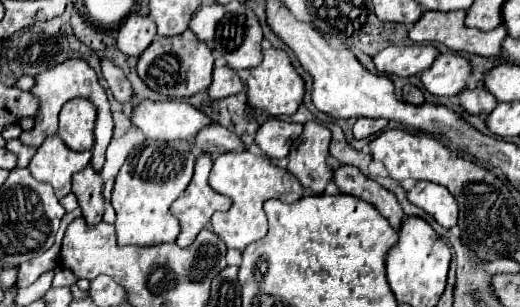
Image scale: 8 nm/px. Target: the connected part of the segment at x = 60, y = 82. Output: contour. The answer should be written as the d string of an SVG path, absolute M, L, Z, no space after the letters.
M66 60L66 64L60 64L58 68L52 68L48 74L42 74L36 78L36 86L32 88L34 90L34 96L38 96L40 104L42 104L42 112L38 112L36 116L36 126L32 132L22 132L20 140L28 146L36 146L42 144L48 136L54 136L56 134L56 128L58 128L58 114L60 114L60 108L72 100L72 98L88 98L96 110L98 110L98 118L96 118L96 144L94 144L94 150L92 150L92 166L96 172L102 170L104 166L104 154L106 154L106 148L112 140L112 114L110 114L110 104L108 104L108 98L106 98L106 92L104 88L98 84L98 78L96 78L96 72L84 62L84 60Z

